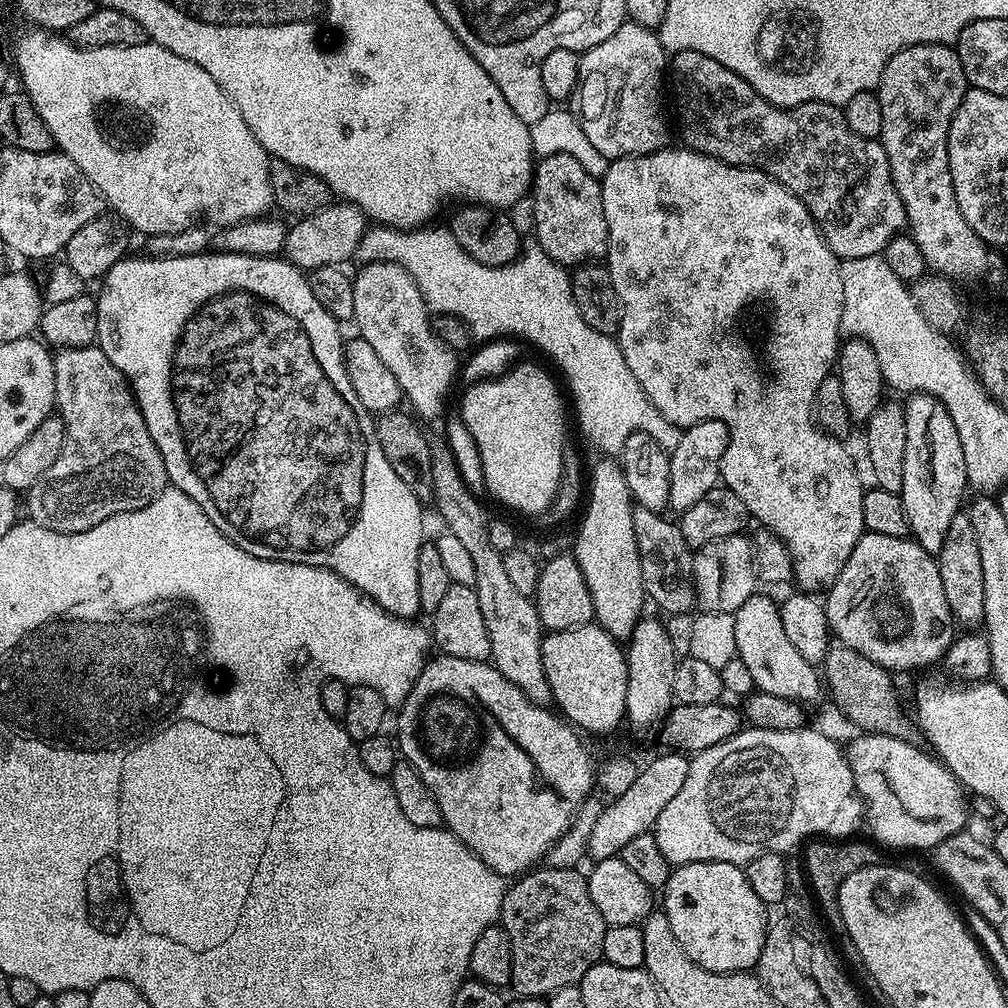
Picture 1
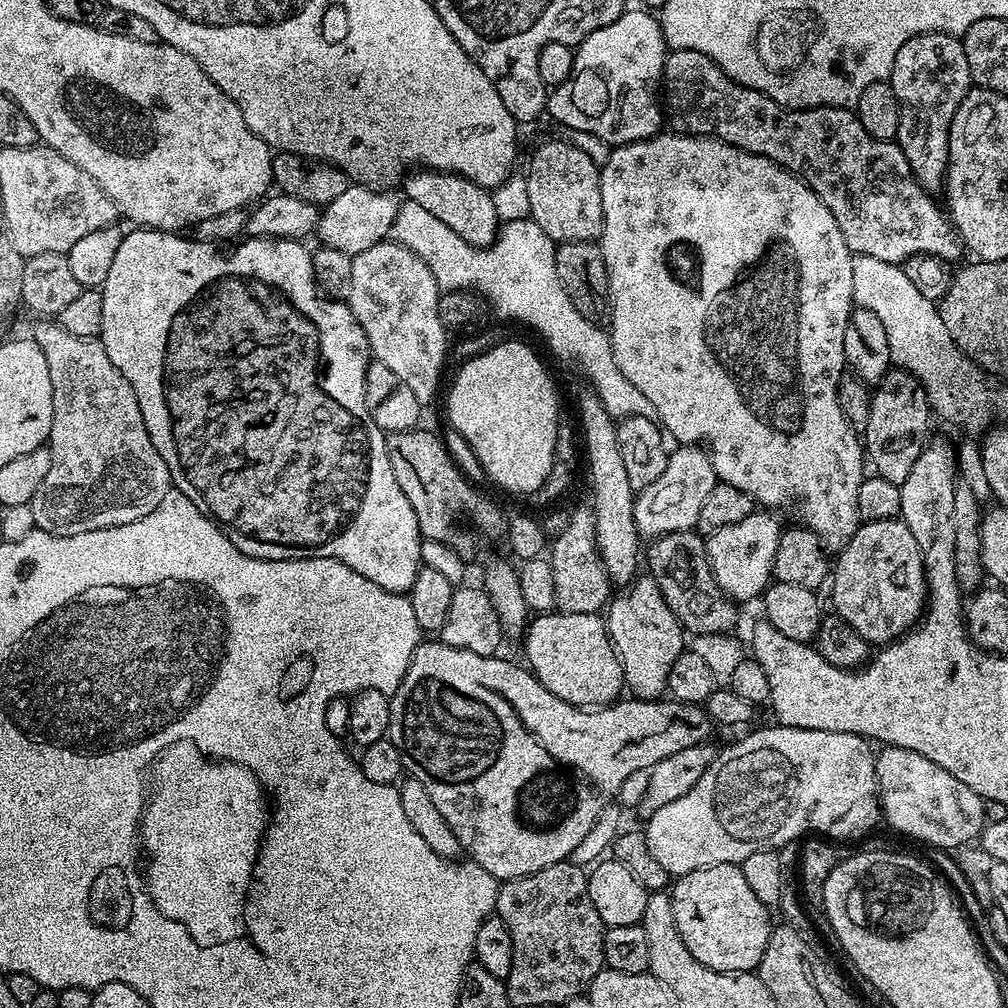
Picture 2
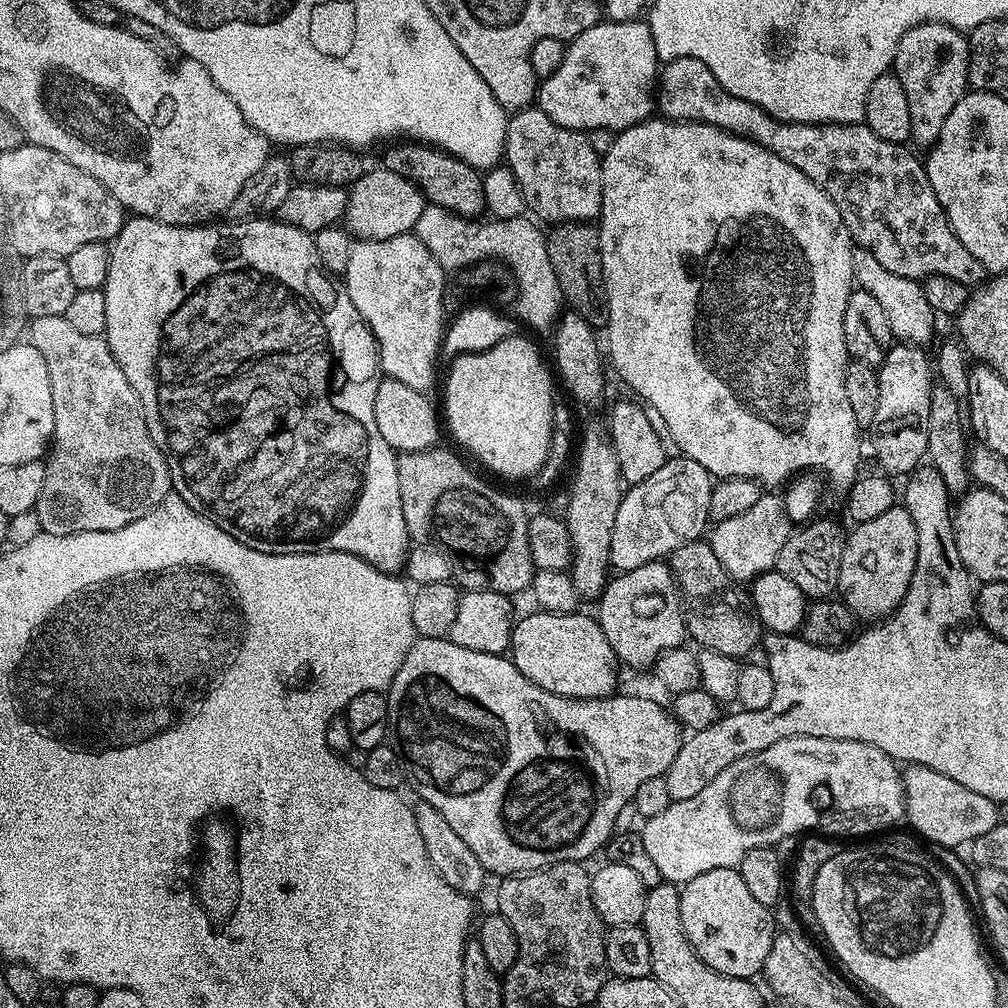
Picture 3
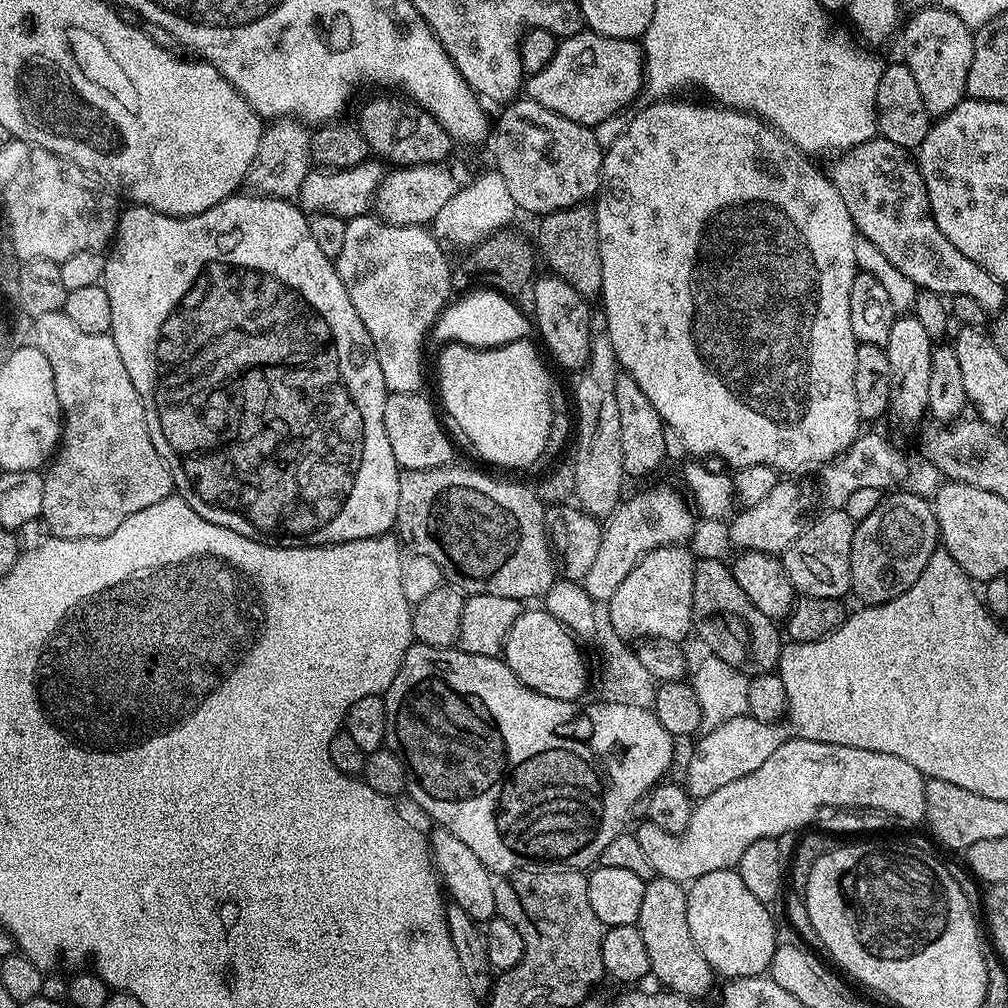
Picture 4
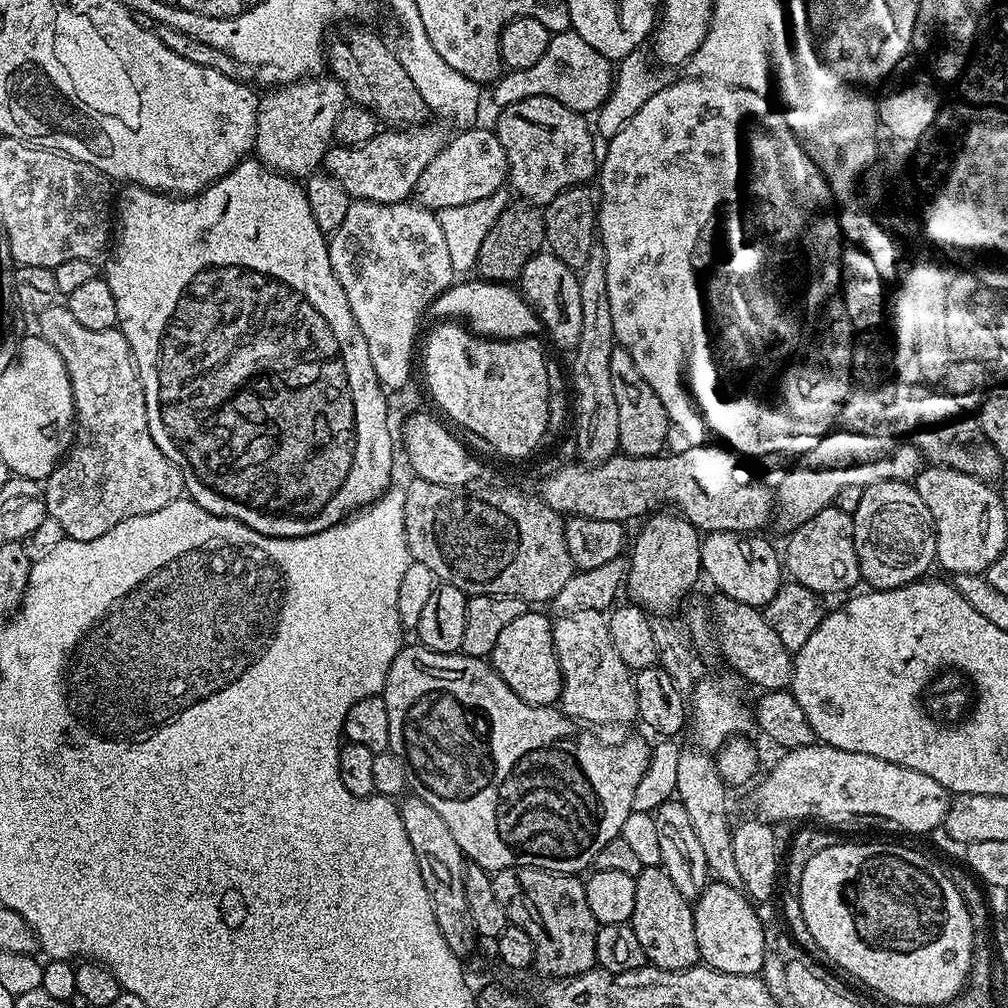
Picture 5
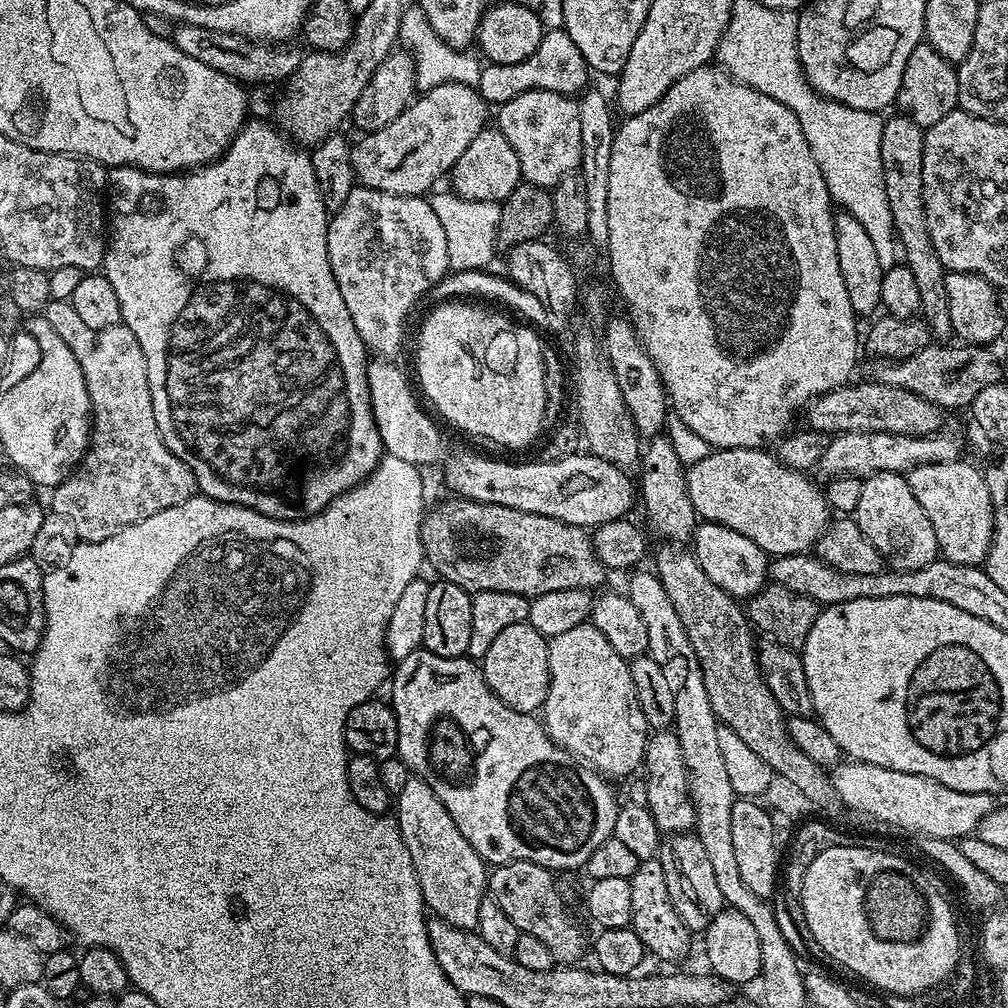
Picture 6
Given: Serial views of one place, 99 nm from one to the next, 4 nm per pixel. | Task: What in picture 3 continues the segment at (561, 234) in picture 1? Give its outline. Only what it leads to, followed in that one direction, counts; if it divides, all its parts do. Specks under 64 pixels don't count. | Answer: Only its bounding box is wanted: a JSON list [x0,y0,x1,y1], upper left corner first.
[503,106,602,222]

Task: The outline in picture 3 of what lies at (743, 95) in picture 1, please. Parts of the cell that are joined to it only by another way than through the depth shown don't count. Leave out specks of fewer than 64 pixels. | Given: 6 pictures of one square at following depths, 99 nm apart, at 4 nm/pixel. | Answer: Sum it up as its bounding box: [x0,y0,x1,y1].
[656,58,985,286]

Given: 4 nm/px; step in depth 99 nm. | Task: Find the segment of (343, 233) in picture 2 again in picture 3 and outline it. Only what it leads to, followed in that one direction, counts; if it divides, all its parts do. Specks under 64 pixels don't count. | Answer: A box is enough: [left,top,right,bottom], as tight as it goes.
[344,166,426,240]

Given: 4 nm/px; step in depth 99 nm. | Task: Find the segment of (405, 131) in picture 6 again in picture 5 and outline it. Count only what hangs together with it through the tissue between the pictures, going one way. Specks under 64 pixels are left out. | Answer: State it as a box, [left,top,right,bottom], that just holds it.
[323,122,445,204]

